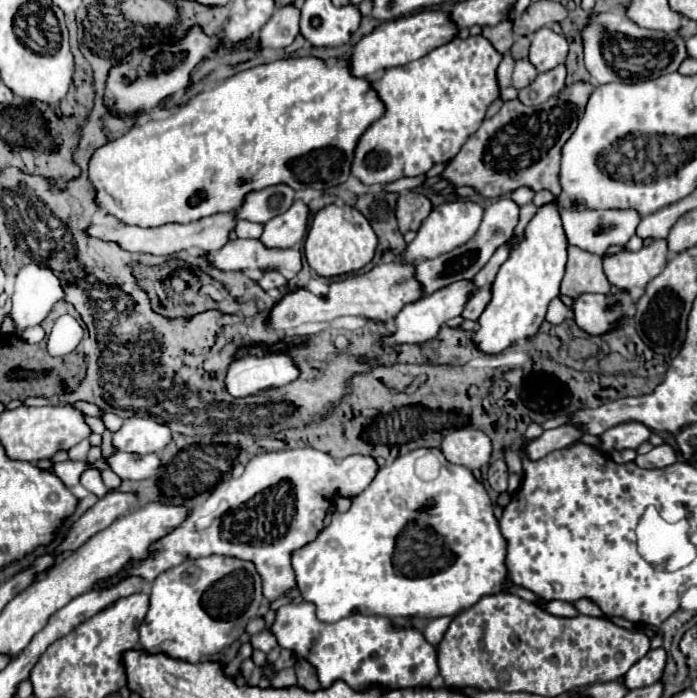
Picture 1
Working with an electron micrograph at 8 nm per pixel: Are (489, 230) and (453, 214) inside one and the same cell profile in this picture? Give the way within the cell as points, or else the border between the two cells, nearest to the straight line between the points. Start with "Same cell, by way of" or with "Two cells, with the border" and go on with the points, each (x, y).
Two cells, with the border (444, 254), (459, 248), (459, 246), (468, 242), (477, 233), (483, 219), (484, 209)

